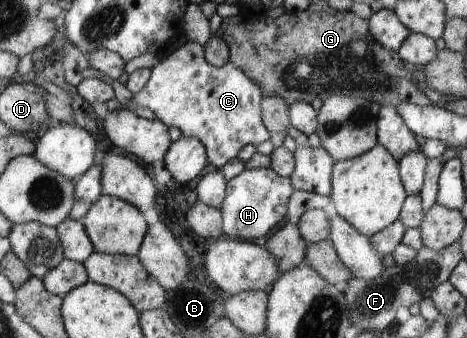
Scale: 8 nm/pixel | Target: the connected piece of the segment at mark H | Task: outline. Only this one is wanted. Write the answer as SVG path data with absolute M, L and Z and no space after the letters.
M271 166L265 168L261 167L260 169L245 169L235 178L228 180L226 184L226 195L219 208L222 212L223 237L248 241L257 240L257 238L265 238L267 234L271 234L271 232L279 226L279 222L285 218L289 196L295 192L295 187L291 186L291 181L291 178L278 175Z

